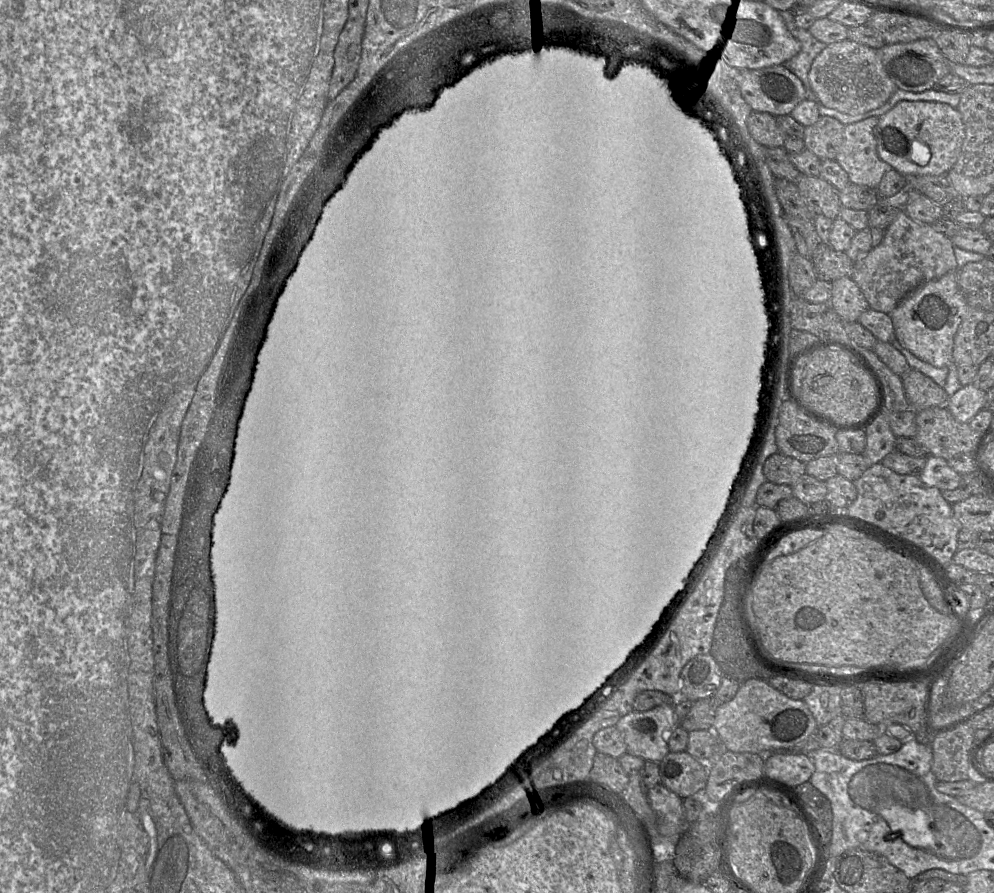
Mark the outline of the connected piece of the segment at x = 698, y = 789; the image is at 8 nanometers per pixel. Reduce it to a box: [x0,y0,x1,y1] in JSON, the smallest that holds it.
[660,751,708,799]

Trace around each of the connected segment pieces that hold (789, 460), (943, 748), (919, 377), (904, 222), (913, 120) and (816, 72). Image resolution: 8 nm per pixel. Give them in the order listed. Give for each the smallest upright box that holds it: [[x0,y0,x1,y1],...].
[[764,452,806,486],[931,721,975,781],[899,368,948,411],[852,210,957,314],[874,101,965,177],[809,39,898,115]]

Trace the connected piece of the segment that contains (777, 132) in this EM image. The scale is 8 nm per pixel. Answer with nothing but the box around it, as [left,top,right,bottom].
[747,112,788,147]

